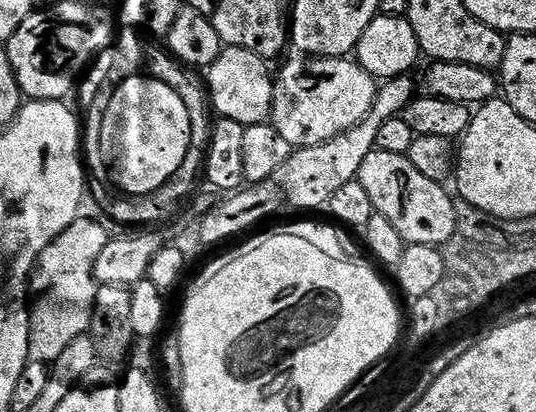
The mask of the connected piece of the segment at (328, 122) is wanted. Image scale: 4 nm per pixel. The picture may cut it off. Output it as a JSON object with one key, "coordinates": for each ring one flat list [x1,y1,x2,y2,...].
{"coordinates":[[356,60,350,65,329,65,329,81,317,81,317,85,309,85,309,89,297,89,297,113,285,121,281,117,281,132,289,137,287,143,301,141,297,147,301,151,310,151,321,145,328,146,329,142,338,140,345,125,353,125,357,117,365,117,369,113,369,103,373,101,373,80,368,71]]}

